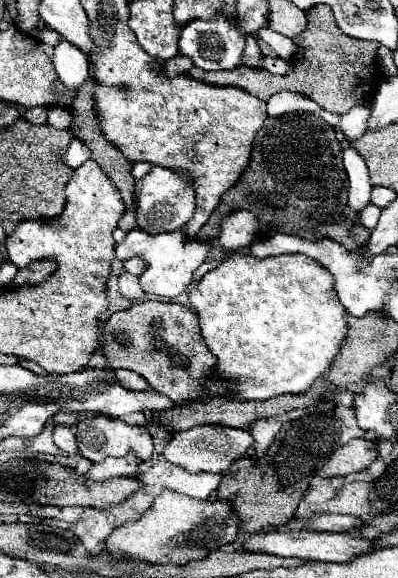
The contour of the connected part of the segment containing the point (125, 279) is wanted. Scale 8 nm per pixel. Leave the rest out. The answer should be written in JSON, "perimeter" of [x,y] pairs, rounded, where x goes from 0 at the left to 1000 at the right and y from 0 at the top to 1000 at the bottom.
{"perimeter":[[[307,469],[307,476],[296,479],[296,490],[302,490],[307,510],[322,514],[322,517],[352,517],[362,510],[357,500],[352,500],[347,479],[342,476],[327,476],[322,469]]]}

